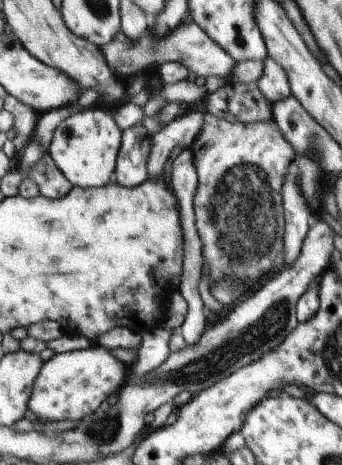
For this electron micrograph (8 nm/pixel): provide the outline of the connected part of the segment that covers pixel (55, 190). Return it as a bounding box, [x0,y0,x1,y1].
[29,153,73,199]

